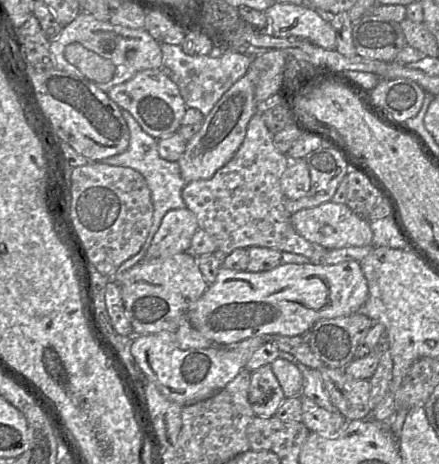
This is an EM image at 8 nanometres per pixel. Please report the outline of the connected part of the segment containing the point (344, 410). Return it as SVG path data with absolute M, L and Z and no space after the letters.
M327 366L319 372L331 402L347 421L370 417L370 379L353 379L343 369Z

